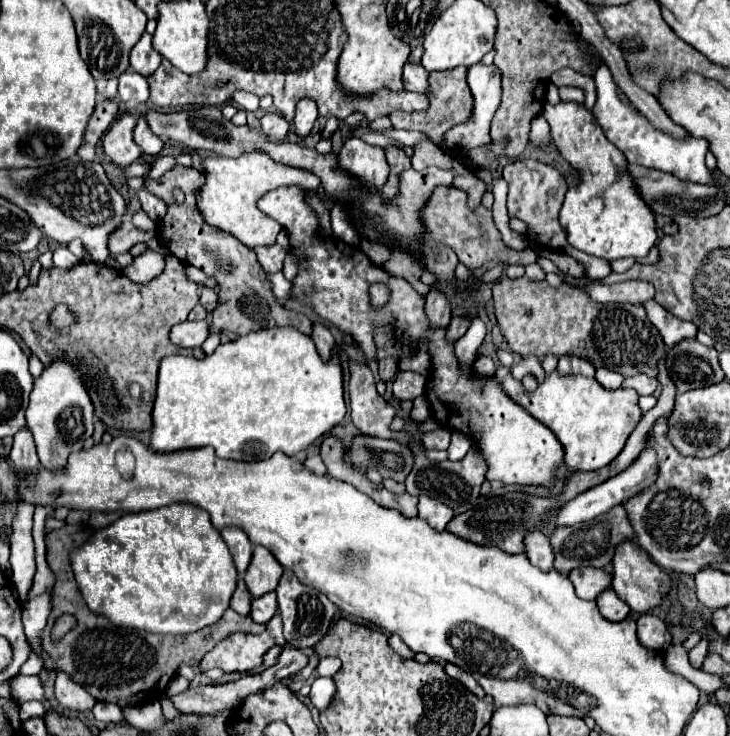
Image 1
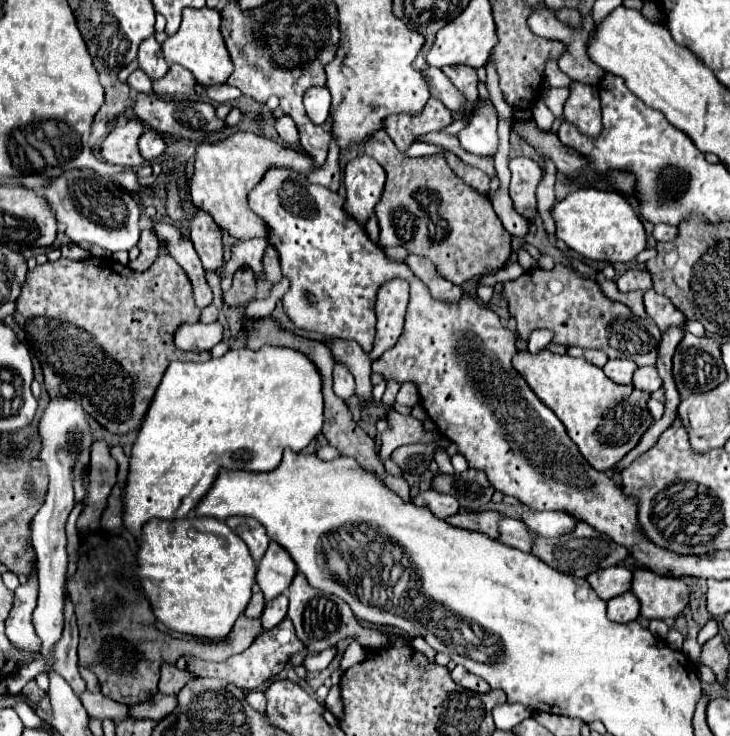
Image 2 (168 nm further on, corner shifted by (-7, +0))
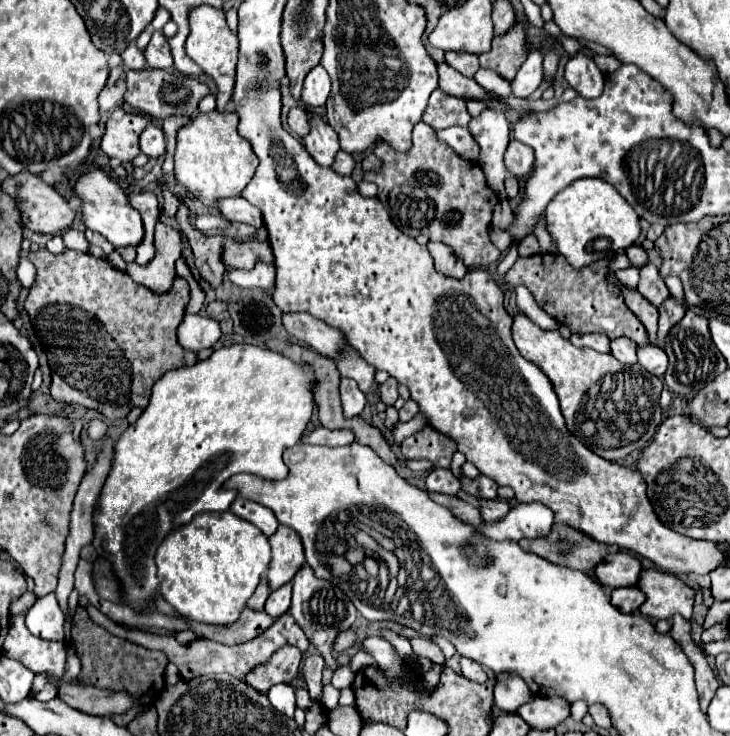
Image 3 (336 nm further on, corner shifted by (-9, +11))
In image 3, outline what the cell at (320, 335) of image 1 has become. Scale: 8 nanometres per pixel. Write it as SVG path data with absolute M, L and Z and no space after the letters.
M341 378L339 390L341 390L343 414L345 414L347 418L359 416L361 410L363 410L363 406L365 406L365 394L357 388L355 380L351 380L351 378Z

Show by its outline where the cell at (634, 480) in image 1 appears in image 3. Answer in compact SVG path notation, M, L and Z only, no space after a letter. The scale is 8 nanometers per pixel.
M517 502L511 512L497 524L483 524L479 530L491 538L491 540L521 540L521 538L539 538L547 536L551 532L551 526L555 522L555 514L539 504L523 504Z

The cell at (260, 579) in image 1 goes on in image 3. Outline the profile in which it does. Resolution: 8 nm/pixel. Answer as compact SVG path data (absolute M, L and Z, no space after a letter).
M279 526L277 532L269 538L271 544L271 562L269 562L269 588L277 590L283 584L291 582L295 572L303 566L303 546L295 530Z

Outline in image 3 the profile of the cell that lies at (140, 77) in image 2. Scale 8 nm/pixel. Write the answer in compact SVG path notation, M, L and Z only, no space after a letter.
M129 44L121 56L123 56L127 70L143 70L145 68L145 56L141 50L137 50L135 44Z

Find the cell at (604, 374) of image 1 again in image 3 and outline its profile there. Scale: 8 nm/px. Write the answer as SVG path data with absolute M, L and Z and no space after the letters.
M615 338L611 340L611 354L621 362L621 364L635 364L637 356L635 356L637 346L627 340L627 338Z

